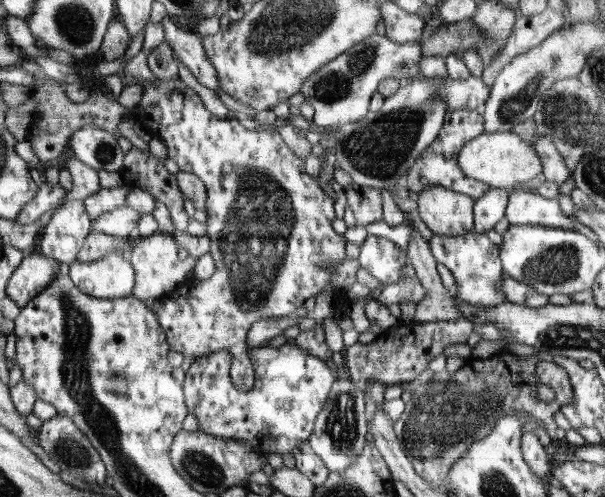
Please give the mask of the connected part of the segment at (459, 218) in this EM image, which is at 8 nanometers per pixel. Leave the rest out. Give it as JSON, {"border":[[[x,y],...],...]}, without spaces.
{"border":[[[429,185],[419,194],[418,215],[433,233],[466,235],[475,227],[474,198],[439,185]]]}

